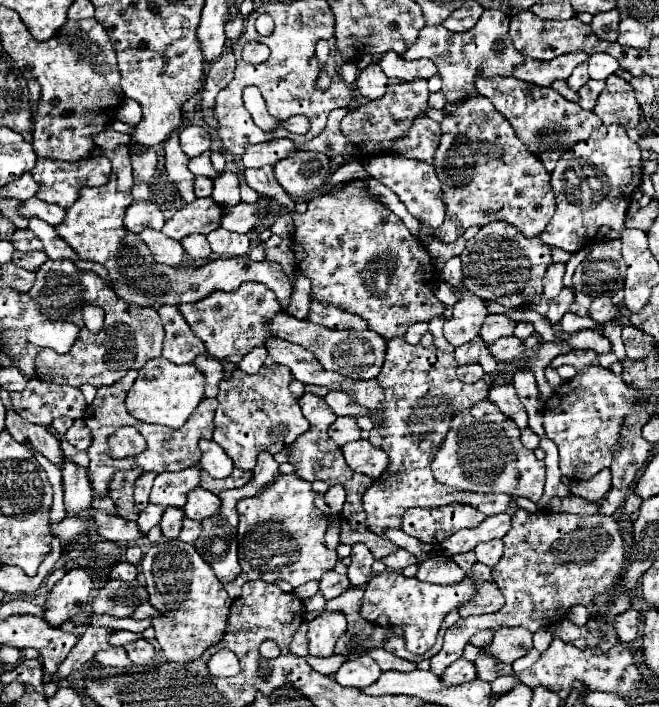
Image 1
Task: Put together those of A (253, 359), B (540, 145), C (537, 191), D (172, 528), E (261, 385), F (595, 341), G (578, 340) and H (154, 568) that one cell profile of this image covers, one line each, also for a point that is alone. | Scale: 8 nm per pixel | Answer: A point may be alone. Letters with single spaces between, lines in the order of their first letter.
A
B
C
D
E
F G
H

